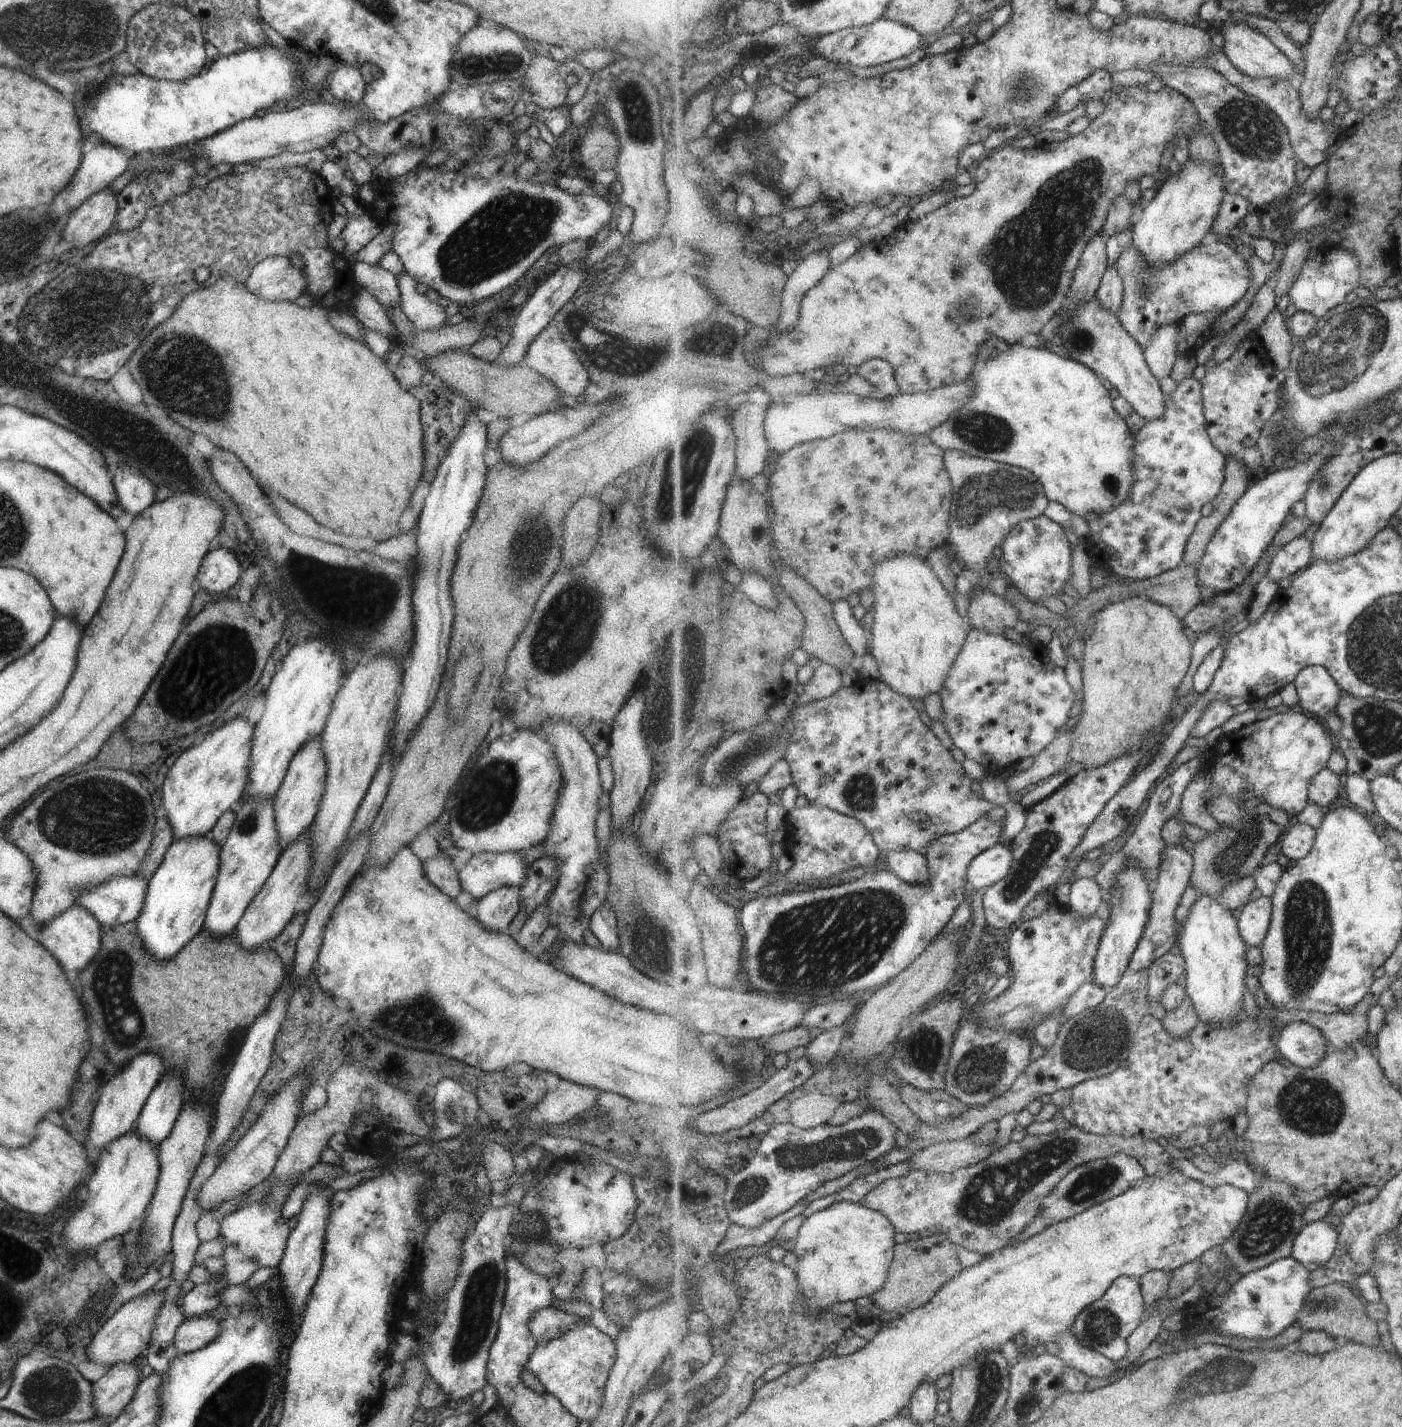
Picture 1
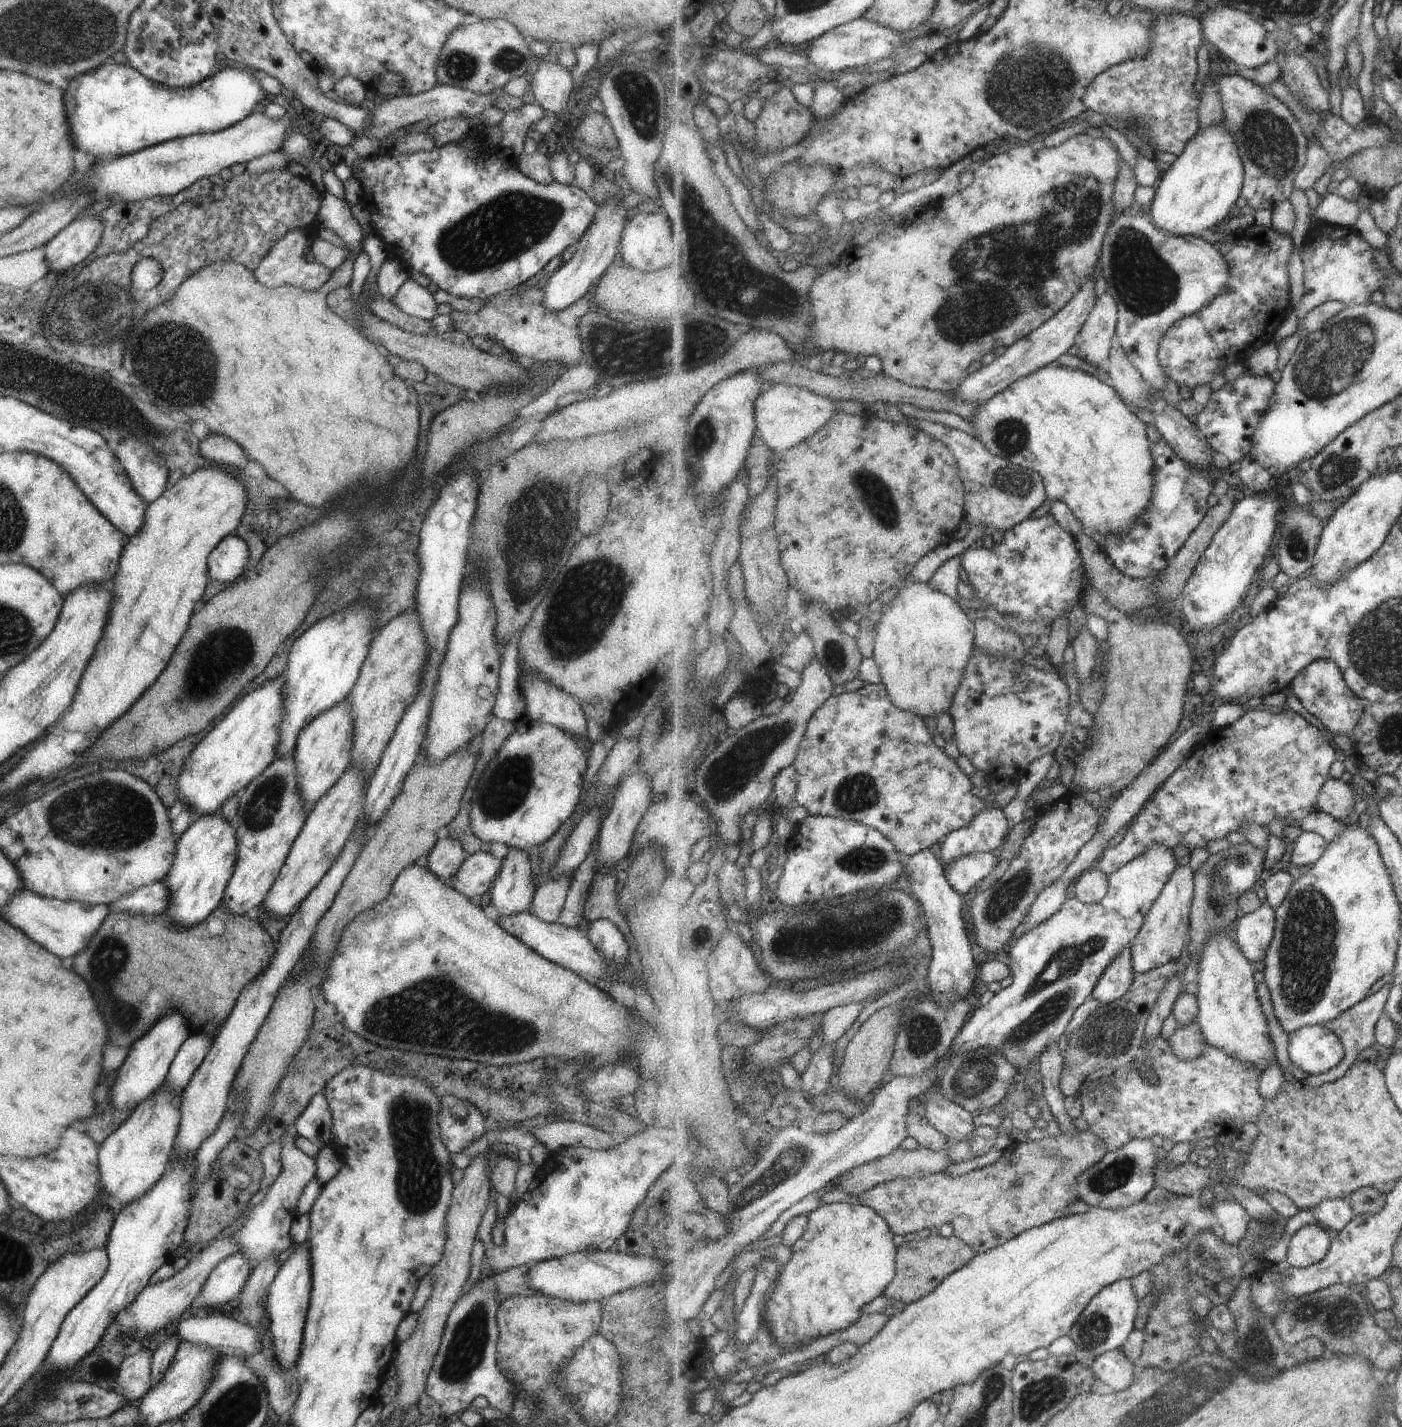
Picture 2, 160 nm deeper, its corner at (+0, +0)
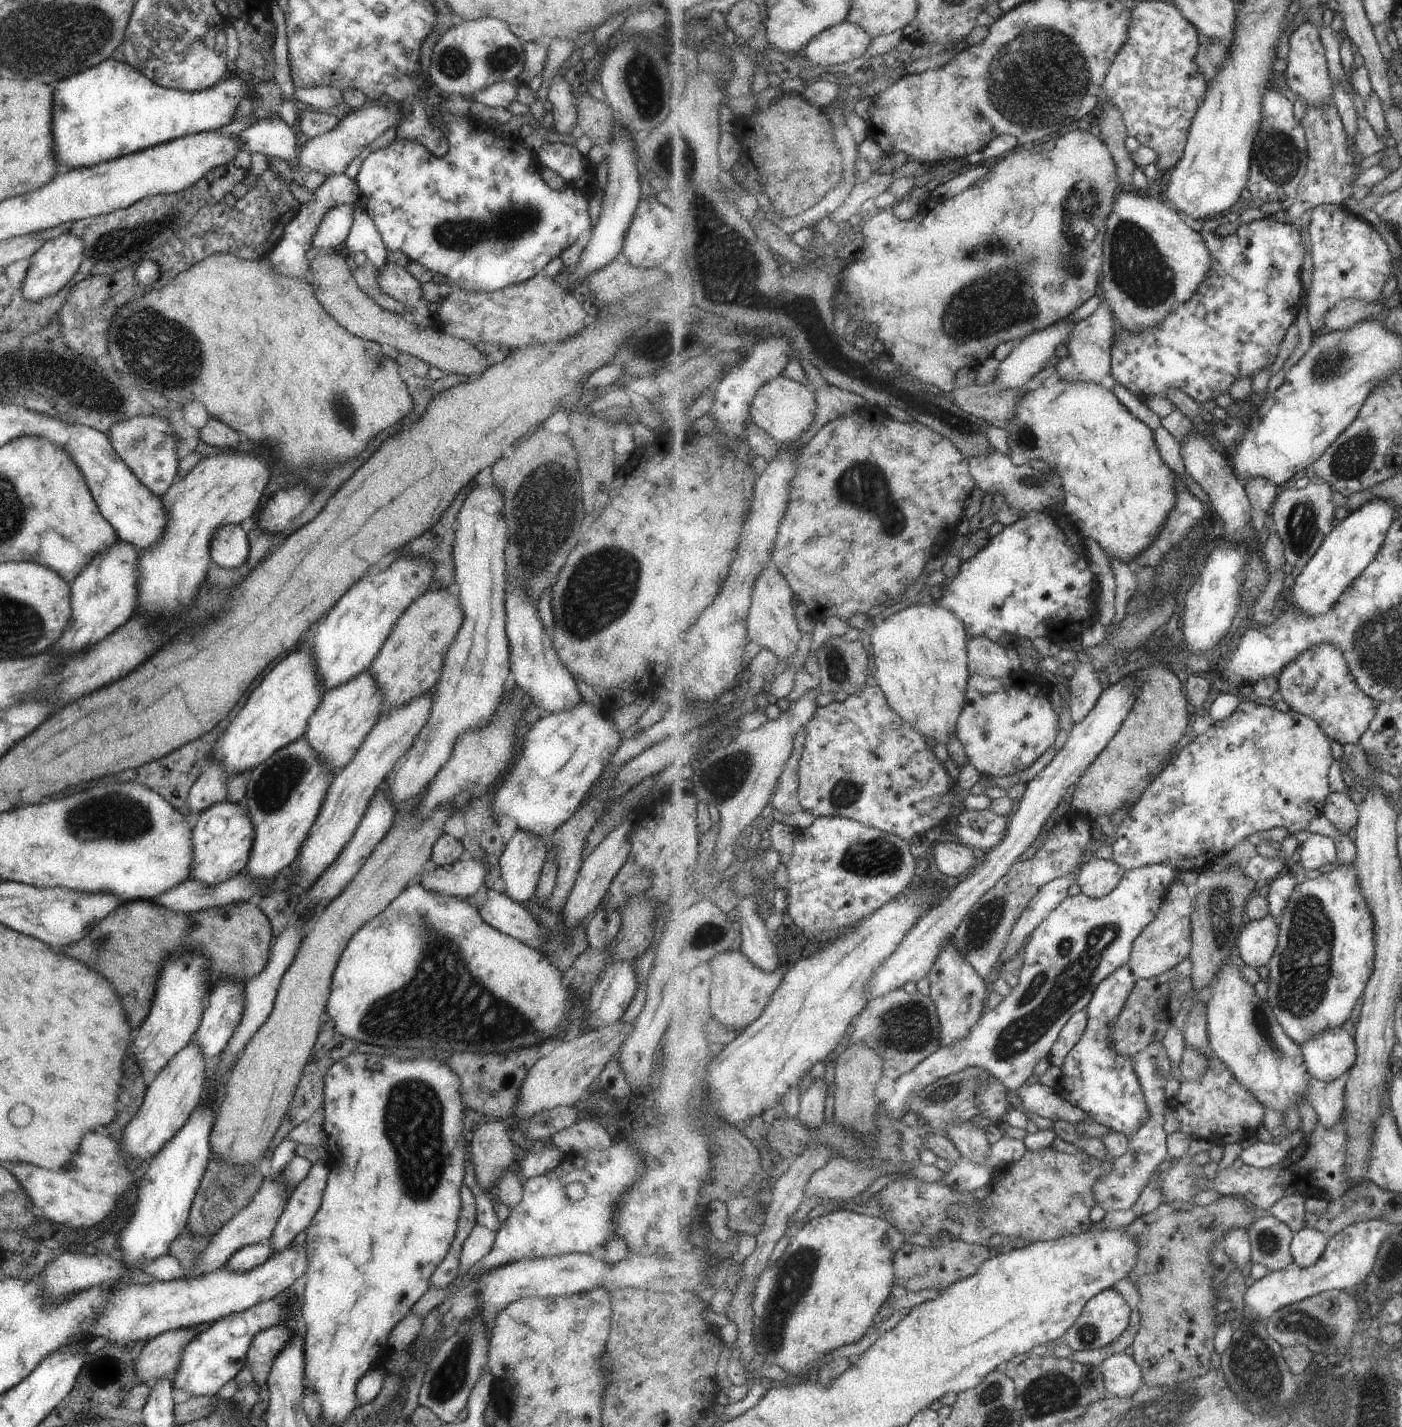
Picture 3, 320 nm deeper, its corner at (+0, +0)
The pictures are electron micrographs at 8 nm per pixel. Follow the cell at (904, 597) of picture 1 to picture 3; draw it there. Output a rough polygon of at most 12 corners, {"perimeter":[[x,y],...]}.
{"perimeter":[[916,604],[870,632],[875,678],[925,738],[949,742],[969,632]]}

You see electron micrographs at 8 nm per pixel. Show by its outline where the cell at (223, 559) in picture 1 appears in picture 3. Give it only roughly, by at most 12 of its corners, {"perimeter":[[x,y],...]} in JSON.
{"perimeter":[[239,525],[219,526],[209,540],[210,561],[233,568],[247,558]]}

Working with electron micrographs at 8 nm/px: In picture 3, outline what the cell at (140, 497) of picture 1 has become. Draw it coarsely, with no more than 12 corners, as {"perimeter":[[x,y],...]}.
{"perimeter":[[133,416],[105,431],[113,451],[161,497],[178,468],[165,418]]}

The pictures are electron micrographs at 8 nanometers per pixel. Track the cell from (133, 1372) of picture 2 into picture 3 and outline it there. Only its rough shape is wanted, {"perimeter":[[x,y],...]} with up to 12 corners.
{"perimeter":[[177,1328],[147,1341],[135,1358],[145,1383],[177,1370],[183,1346],[200,1330]]}

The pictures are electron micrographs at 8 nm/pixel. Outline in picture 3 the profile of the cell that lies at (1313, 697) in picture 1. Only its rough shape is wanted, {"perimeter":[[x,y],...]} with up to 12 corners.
{"perimeter":[[1325,642],[1278,681],[1284,708],[1360,745],[1378,704]]}

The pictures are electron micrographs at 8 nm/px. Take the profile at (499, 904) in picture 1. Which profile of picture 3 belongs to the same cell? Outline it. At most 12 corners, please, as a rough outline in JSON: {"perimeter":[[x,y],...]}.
{"perimeter":[[517,829],[499,867],[506,895],[535,893],[547,841]]}

